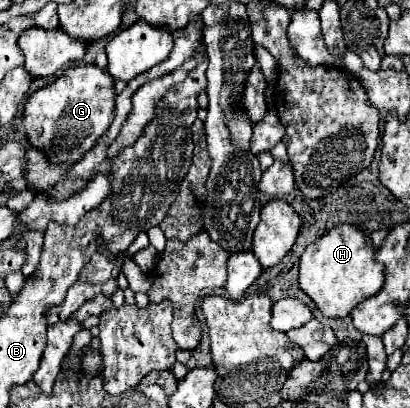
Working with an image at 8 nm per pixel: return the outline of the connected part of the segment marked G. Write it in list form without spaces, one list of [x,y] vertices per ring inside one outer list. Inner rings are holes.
[[[94,64],[66,68],[52,84],[36,90],[24,106],[22,122],[30,146],[40,150],[52,164],[80,162],[110,126],[114,118],[114,96],[114,80],[106,70]]]

